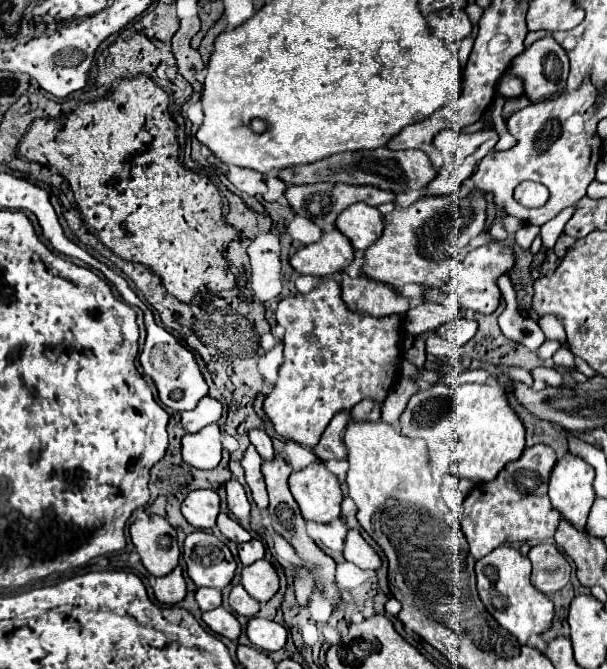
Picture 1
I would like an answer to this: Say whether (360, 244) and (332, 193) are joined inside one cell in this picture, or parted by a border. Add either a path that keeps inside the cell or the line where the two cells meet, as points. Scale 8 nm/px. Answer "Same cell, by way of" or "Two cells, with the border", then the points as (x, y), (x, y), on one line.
Two cells, with the border (335, 227), (336, 218), (344, 210), (346, 210), (348, 206), (351, 206), (356, 202), (365, 202), (366, 204), (368, 204), (368, 206), (377, 207)

